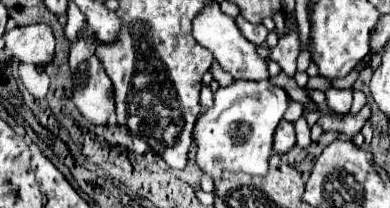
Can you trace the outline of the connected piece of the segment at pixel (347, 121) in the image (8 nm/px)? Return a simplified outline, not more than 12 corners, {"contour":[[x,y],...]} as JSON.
{"contour":[[371,106],[359,114],[321,116],[317,124],[329,132],[355,136],[371,118]]}

